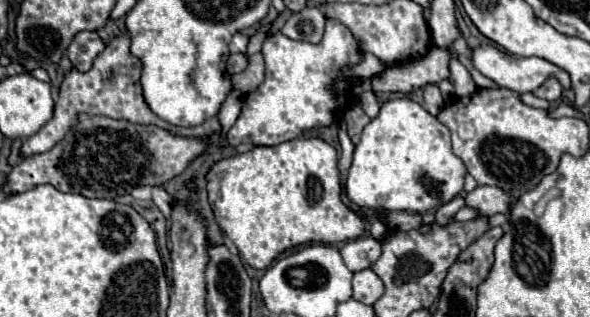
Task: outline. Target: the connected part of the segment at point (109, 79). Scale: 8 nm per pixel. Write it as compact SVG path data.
M119 35L115 37L103 53L99 53L91 65L89 71L81 73L75 67L65 75L61 89L59 89L59 97L55 101L55 113L53 119L49 123L45 123L33 137L25 139L21 143L21 155L29 157L35 153L45 153L49 151L69 129L69 125L73 125L73 121L77 119L77 113L89 113L89 115L107 115L113 119L127 119L133 123L153 123L157 127L163 127L171 133L179 133L179 135L195 135L191 131L179 129L171 123L165 123L163 119L159 119L149 105L145 103L143 97L143 89L141 89L141 61L137 57L131 55L129 51L131 39L129 35Z

